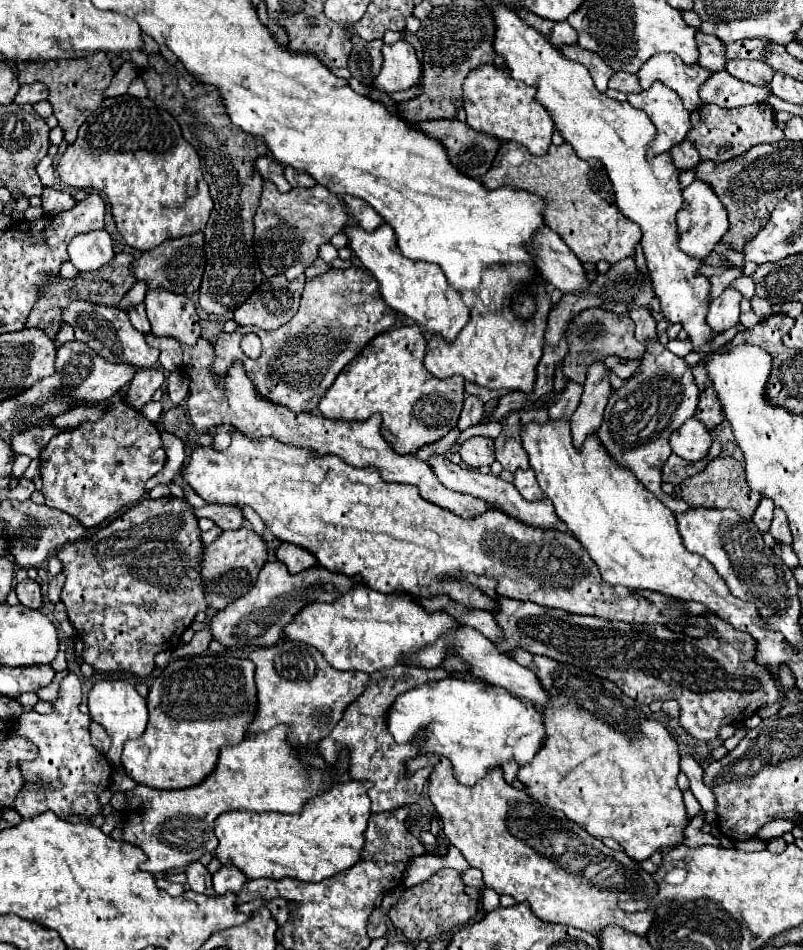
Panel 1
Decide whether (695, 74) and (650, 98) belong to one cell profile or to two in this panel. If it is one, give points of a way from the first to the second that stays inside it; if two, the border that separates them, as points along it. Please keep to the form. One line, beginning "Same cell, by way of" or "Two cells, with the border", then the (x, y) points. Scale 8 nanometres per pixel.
Two cells, with the border (642, 90), (652, 87), (655, 81), (661, 81), (663, 85), (666, 85), (679, 95), (685, 109), (690, 112)

